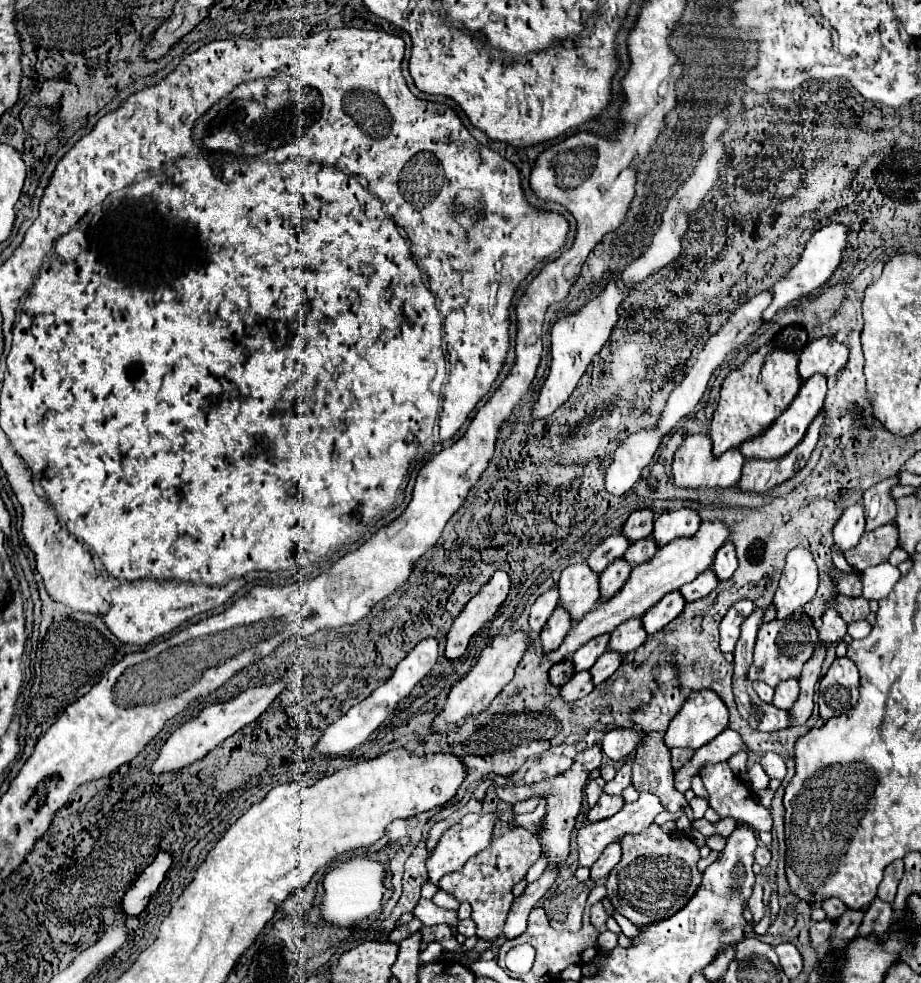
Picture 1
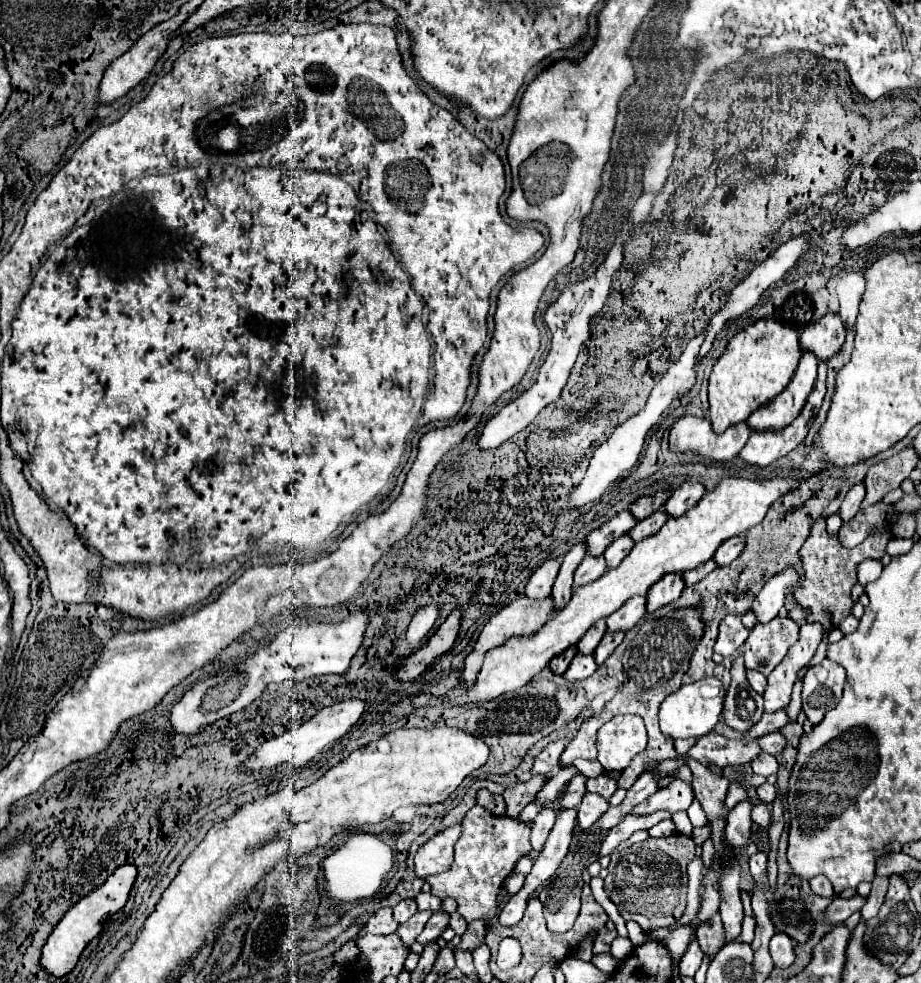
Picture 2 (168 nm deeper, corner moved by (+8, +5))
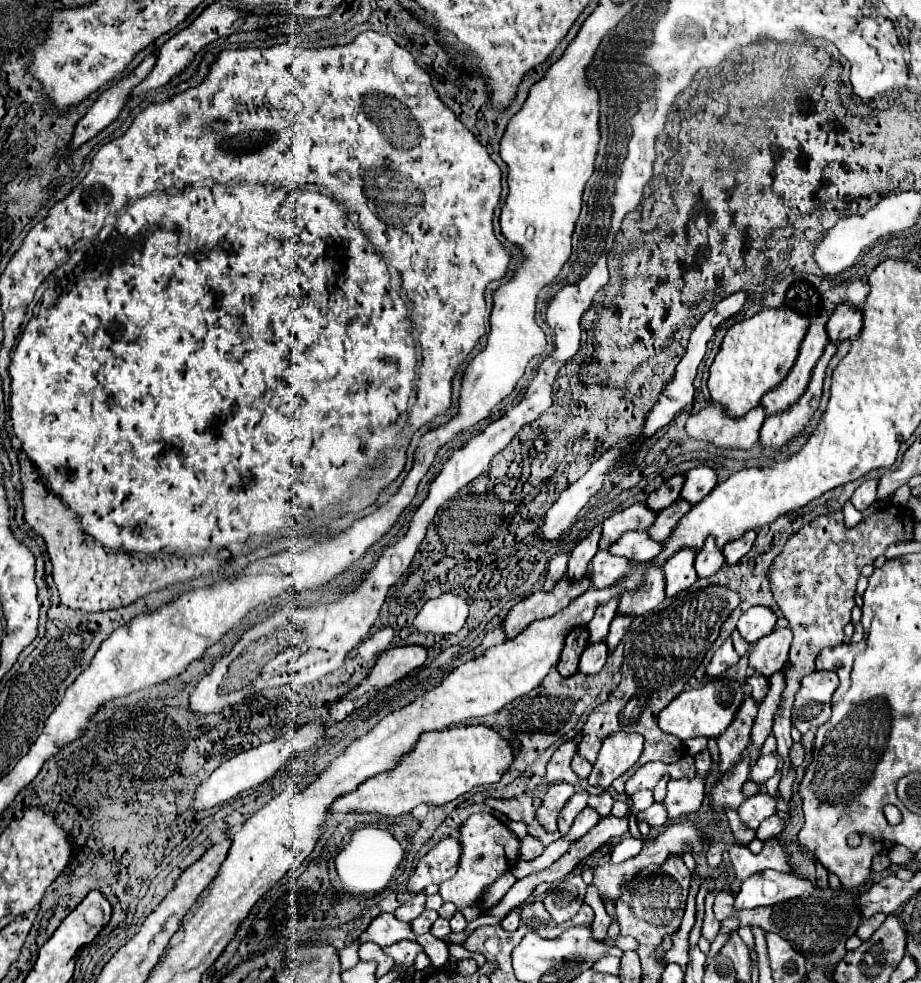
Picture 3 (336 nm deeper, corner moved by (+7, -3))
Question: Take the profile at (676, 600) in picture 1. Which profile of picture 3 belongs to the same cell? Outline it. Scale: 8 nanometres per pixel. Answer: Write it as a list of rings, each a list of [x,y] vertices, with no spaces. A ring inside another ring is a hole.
[[[679,551],[677,555],[673,555],[673,559],[669,559],[669,563],[665,563],[663,573],[665,573],[665,595],[671,599],[677,593],[689,589],[695,581],[697,581],[697,573],[693,567],[693,559],[695,559],[695,551]]]

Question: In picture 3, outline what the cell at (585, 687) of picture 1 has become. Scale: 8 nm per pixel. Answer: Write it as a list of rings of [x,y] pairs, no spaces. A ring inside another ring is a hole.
[[[597,643],[597,645],[589,645],[585,651],[583,651],[583,655],[581,655],[581,661],[579,661],[579,673],[583,673],[583,675],[597,675],[601,669],[603,669],[603,665],[605,665],[605,661],[607,661],[607,647],[605,647],[605,643]]]

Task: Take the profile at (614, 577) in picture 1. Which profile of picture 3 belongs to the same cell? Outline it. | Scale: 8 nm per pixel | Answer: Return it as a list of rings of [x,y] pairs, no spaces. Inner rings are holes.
[[[629,531],[621,535],[621,539],[617,539],[609,549],[609,553],[625,557],[629,561],[649,561],[659,555],[659,551],[661,543],[653,543],[653,539],[645,535],[645,531]]]

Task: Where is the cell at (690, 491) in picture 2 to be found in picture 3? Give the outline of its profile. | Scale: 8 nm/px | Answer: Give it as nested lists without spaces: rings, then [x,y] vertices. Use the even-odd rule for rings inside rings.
[[[709,467],[691,469],[685,475],[685,485],[683,485],[683,491],[681,491],[681,499],[695,505],[705,495],[709,495],[709,491],[715,487],[715,483],[717,483],[717,473],[713,469],[709,469]]]

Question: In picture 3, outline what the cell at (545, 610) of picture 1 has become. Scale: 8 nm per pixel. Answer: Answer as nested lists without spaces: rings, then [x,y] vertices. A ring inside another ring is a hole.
[[[559,555],[549,563],[549,571],[545,577],[545,585],[543,591],[551,591],[567,573],[567,555]]]

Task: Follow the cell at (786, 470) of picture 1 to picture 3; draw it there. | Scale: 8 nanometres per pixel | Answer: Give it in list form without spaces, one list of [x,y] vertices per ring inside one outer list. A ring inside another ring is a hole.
[[[835,345],[825,347],[821,359],[817,361],[817,365],[813,369],[813,377],[809,381],[805,395],[793,407],[789,407],[789,411],[783,411],[781,415],[769,415],[765,419],[761,433],[759,433],[759,445],[763,449],[783,449],[805,431],[805,427],[809,425],[809,421],[813,419],[813,415],[819,407],[825,369],[827,369],[831,357],[835,355],[835,349],[837,349]]]

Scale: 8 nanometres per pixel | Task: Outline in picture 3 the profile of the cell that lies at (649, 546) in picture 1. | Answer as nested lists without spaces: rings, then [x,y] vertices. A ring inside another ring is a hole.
[[[679,499],[677,503],[673,503],[671,507],[667,507],[665,511],[661,511],[655,519],[655,523],[647,529],[647,535],[653,541],[665,541],[671,535],[671,529],[679,523],[679,519],[691,509],[689,503],[685,503],[683,499]]]

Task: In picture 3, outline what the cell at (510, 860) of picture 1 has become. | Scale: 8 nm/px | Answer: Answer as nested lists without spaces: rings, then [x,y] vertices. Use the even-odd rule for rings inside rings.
[[[473,813],[459,829],[459,843],[461,843],[459,869],[455,877],[441,883],[439,895],[443,897],[443,901],[451,901],[457,907],[457,911],[463,911],[465,907],[481,903],[485,891],[501,875],[513,869],[513,865],[521,857],[521,841],[507,825],[503,825],[501,819],[493,817],[491,813]]]

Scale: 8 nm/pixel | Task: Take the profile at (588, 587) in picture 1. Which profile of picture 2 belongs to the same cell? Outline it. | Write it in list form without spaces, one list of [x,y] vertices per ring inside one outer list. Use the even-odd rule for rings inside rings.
[[[586,555],[584,561],[580,563],[580,567],[576,569],[574,573],[574,585],[580,587],[580,585],[586,585],[586,583],[592,583],[594,579],[602,577],[606,573],[606,561],[602,555],[598,557],[592,557],[592,555]]]

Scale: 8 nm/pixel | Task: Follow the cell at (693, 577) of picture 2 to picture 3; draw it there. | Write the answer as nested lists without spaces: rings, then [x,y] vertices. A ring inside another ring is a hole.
[[[707,539],[705,541],[705,551],[697,553],[695,557],[695,571],[697,571],[697,577],[711,577],[715,575],[721,565],[723,565],[725,557],[721,551],[717,551],[713,539]]]

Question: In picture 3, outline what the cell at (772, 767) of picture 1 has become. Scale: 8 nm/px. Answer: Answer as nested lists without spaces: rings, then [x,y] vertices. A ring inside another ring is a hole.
[[[761,755],[757,759],[757,763],[751,767],[749,779],[763,785],[767,779],[771,779],[775,775],[777,769],[779,769],[779,759],[775,755]]]

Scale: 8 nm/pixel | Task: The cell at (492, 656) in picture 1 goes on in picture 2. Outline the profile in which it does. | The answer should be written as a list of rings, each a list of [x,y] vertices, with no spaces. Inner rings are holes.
[[[520,597],[520,599],[510,601],[506,607],[502,607],[496,615],[490,617],[490,621],[486,623],[484,631],[480,633],[480,637],[478,637],[478,641],[476,641],[476,645],[474,645],[474,651],[466,657],[466,669],[464,669],[462,677],[460,677],[460,683],[464,683],[464,685],[474,683],[474,679],[476,679],[480,667],[482,667],[484,655],[486,655],[490,649],[500,647],[500,645],[502,645],[506,639],[510,639],[512,635],[532,635],[532,631],[538,631],[538,629],[544,625],[544,621],[550,619],[552,613],[554,613],[552,597],[548,597],[548,599],[544,599],[544,601],[532,601],[532,599],[528,599],[528,597]]]

